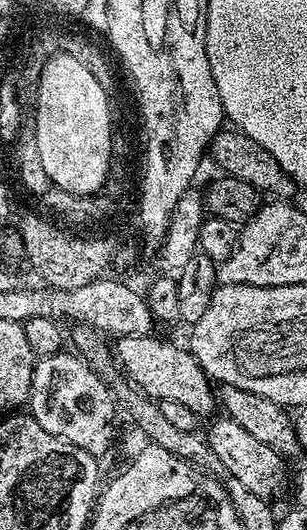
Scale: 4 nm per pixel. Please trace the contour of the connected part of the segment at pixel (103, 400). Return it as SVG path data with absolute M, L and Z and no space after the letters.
M77 354L44 355L35 362L28 413L38 422L40 429L48 429L48 433L84 449L88 454L102 457L114 439L114 407L116 408L116 400L110 388L107 387L106 380L95 373L85 359Z

